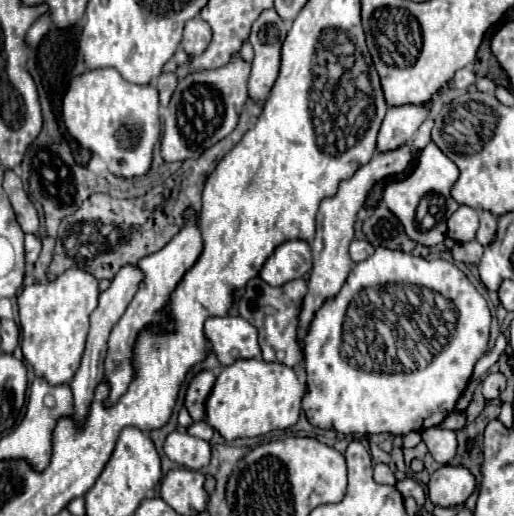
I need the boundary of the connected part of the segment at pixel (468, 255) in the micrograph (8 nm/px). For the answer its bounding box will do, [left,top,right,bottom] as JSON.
[452,240,484,266]

